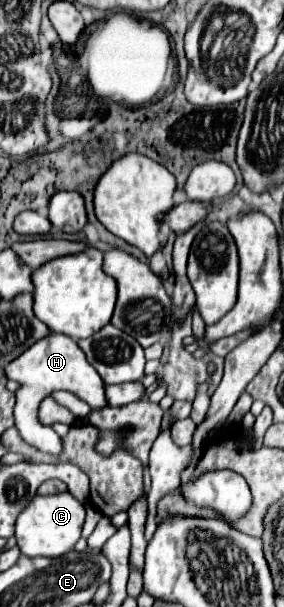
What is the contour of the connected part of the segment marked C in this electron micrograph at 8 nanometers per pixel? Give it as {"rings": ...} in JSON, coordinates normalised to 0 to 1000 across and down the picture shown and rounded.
{"rings":[[[204,812],[169,819],[127,815],[56,858],[56,898],[92,918],[218,918],[254,908],[268,891],[289,885],[296,855],[303,829],[268,825],[246,812]]]}

